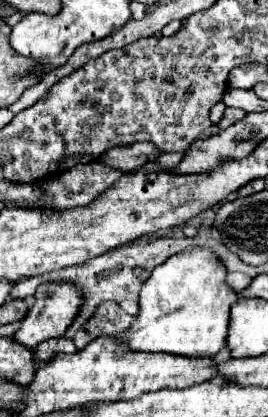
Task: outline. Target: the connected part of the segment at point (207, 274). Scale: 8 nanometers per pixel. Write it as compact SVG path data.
M192 247L158 265L140 291L140 313L122 343L132 351L162 351L186 357L216 355L226 345L230 307L238 299L226 283L226 267L212 249Z

